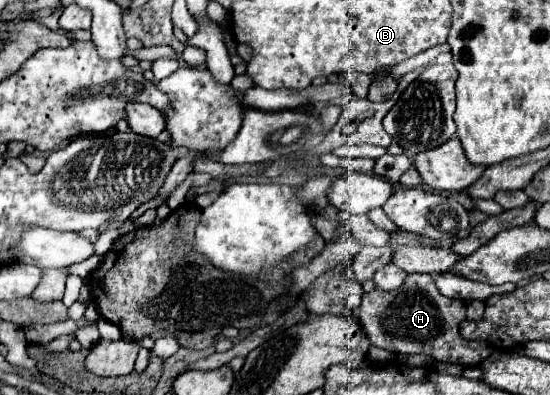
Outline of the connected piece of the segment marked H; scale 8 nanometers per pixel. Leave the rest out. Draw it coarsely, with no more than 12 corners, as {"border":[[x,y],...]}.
{"border":[[433,277],[365,293],[371,345],[477,367],[493,353],[465,341],[465,303]]}

